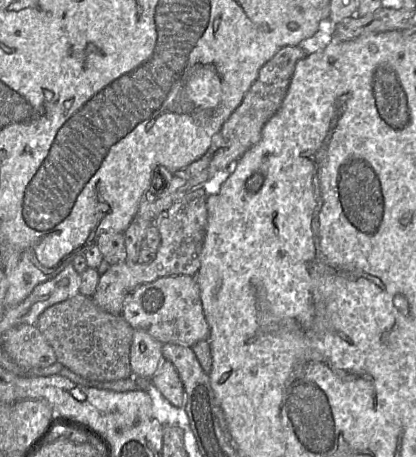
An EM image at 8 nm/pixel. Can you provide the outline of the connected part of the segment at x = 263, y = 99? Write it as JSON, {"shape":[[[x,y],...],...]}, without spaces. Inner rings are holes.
{"shape":[[[286,46],[265,63],[241,104],[223,124],[221,130],[213,136],[208,151],[201,158],[174,174],[165,169],[162,169],[165,175],[156,176],[155,174],[155,179],[151,182],[149,190],[139,203],[136,216],[151,219],[155,223],[155,219],[162,212],[195,188],[203,187],[204,184],[209,183],[209,178],[215,177],[216,173],[228,173],[225,170],[260,141],[264,125],[276,114],[283,103],[296,63],[307,54],[307,51],[301,46]]]}

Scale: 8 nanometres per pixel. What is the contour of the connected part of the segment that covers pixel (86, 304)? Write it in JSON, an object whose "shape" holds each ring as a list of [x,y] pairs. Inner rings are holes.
{"shape":[[[78,294],[48,307],[35,326],[53,348],[57,361],[79,376],[114,382],[132,375],[130,349],[134,329],[121,315],[101,309],[91,297]]]}

